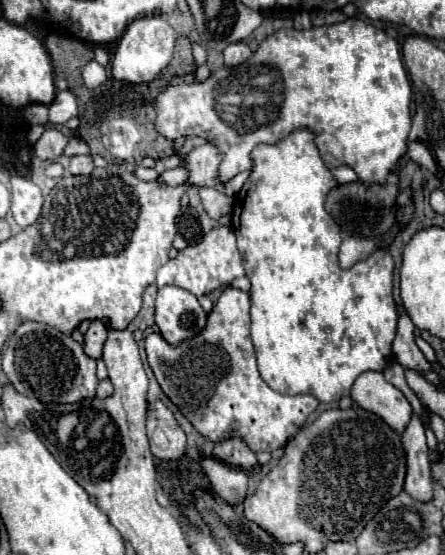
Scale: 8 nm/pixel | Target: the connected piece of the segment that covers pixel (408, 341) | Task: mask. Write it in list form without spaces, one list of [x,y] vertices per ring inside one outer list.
[[[398,308],[398,328],[396,328],[396,338],[392,342],[394,348],[394,358],[400,362],[404,368],[412,368],[420,374],[420,368],[428,368],[428,360],[424,354],[418,350],[414,342],[414,324],[404,312],[404,308]]]

